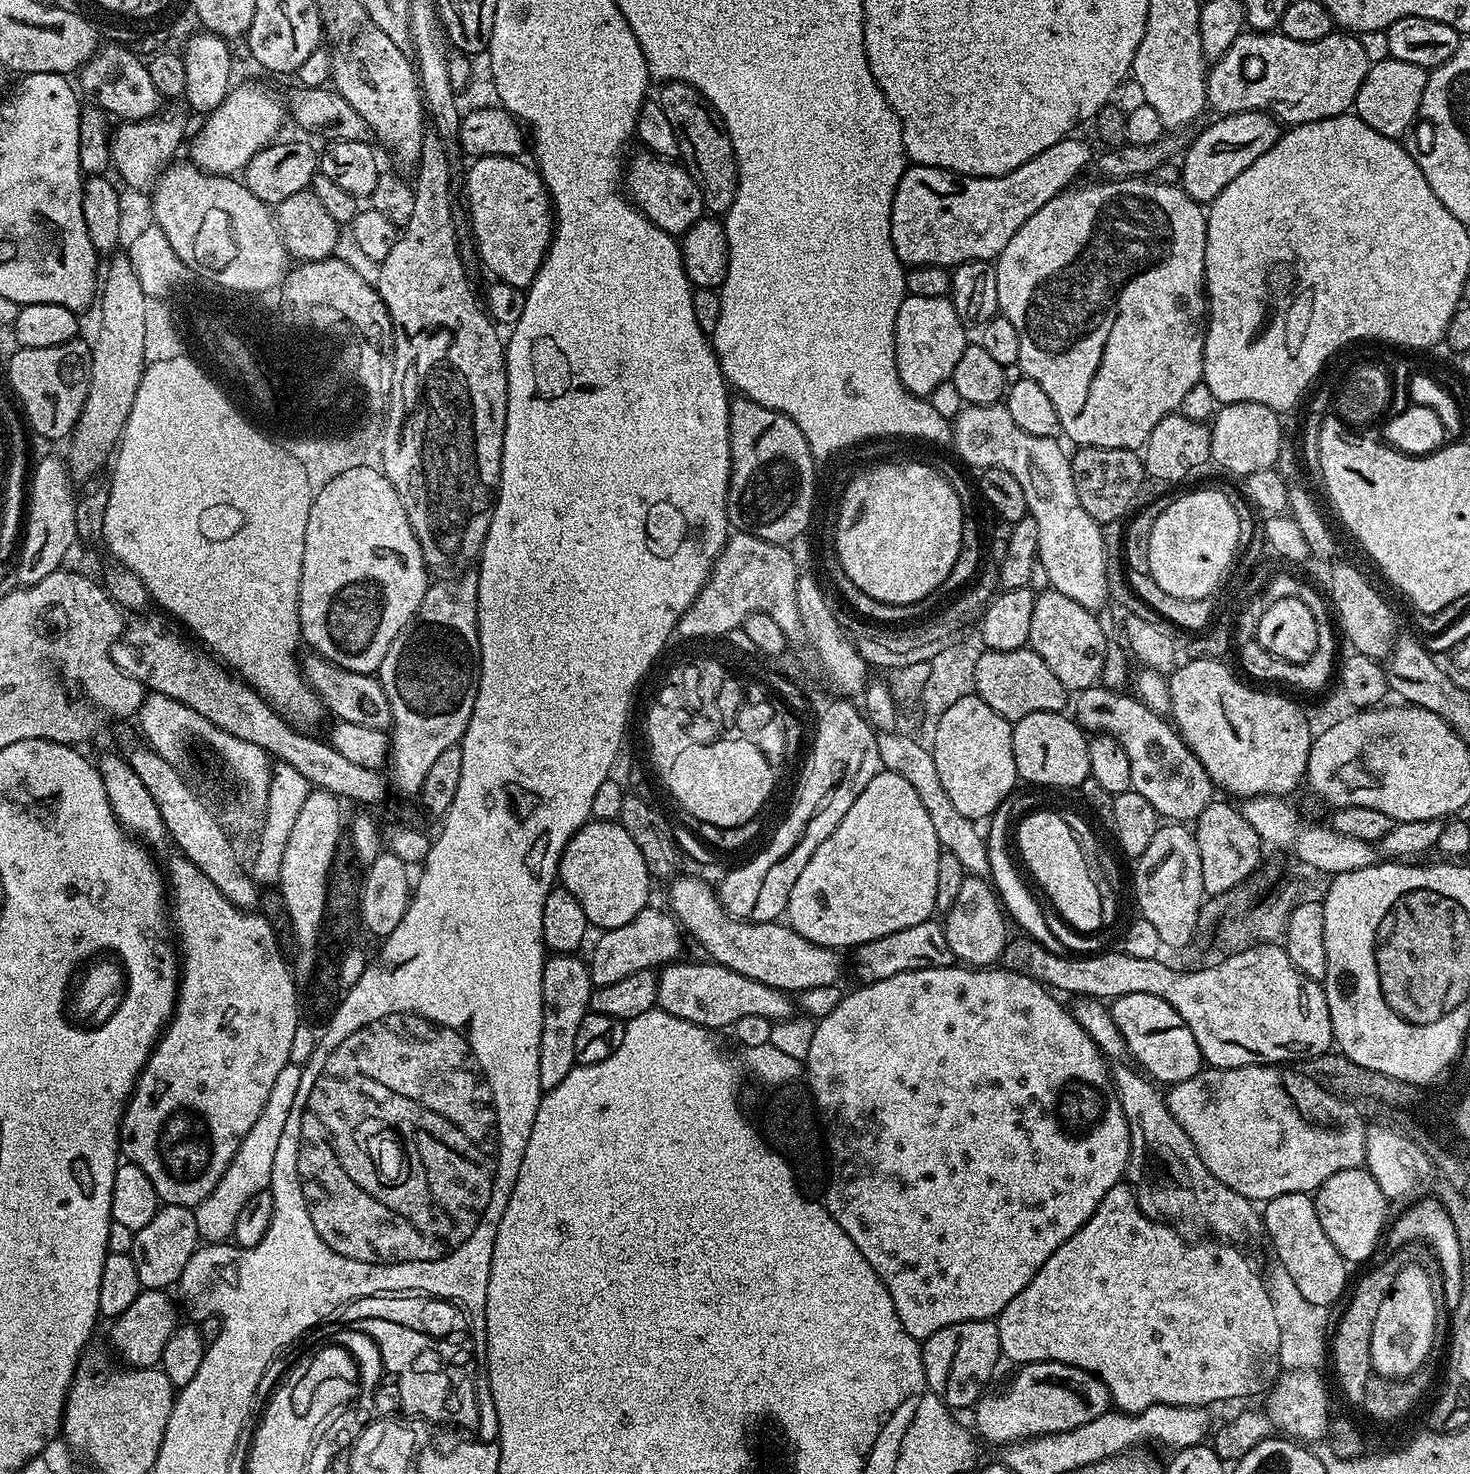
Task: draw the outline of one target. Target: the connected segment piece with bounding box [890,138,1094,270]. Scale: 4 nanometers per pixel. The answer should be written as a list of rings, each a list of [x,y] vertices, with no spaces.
[[[1076,138],[1054,142],[1050,150],[1042,150],[1042,154],[1030,158],[1030,162],[1022,162],[1018,170],[1010,170],[1010,174],[1001,176],[961,176],[958,172],[947,172],[944,168],[921,164],[905,167],[890,214],[890,234],[895,256],[905,266],[933,264],[949,270],[975,260],[995,261],[1002,250],[1006,250],[1006,242],[1010,242],[1010,238],[1022,230],[1022,222],[1026,222],[1030,214],[1038,214],[1038,210],[1042,210],[1050,198],[1059,192],[1067,192],[1081,179],[1079,176],[1083,174],[1084,167],[1093,163],[1094,152],[1088,149],[1087,142],[1072,139]]]

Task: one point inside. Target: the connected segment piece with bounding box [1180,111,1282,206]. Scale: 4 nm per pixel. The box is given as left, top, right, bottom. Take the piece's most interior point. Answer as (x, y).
(1220, 153)

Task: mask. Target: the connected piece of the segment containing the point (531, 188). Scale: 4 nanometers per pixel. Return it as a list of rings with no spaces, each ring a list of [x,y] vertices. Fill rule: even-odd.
[[[481,156],[473,159],[472,164],[468,168],[468,177],[464,180],[464,196],[468,199],[468,220],[472,223],[472,236],[476,239],[476,252],[480,255],[480,260],[493,272],[493,277],[496,280],[504,280],[510,286],[518,286],[522,289],[527,289],[532,283],[532,279],[538,274],[538,270],[544,261],[544,255],[548,253],[550,242],[554,238],[554,213],[552,211],[552,199],[548,196],[548,186],[544,183],[540,173],[535,167],[523,164],[523,159],[515,156]]]

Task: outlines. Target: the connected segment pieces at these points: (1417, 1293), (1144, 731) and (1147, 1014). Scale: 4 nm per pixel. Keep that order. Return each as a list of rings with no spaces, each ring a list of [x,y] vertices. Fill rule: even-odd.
[[[1405,1263],[1404,1269],[1394,1278],[1394,1286],[1382,1307],[1378,1310],[1378,1318],[1374,1318],[1374,1334],[1370,1342],[1372,1355],[1372,1370],[1380,1378],[1412,1378],[1428,1360],[1432,1352],[1432,1343],[1436,1340],[1436,1314],[1438,1307],[1434,1304],[1434,1297],[1430,1291],[1430,1278],[1428,1272],[1419,1264]]]
[[[1103,686],[1083,688],[1075,697],[1074,719],[1081,728],[1092,734],[1112,736],[1126,750],[1126,758],[1130,758],[1132,771],[1131,791],[1142,794],[1150,806],[1168,822],[1194,822],[1206,810],[1206,806],[1214,799],[1214,785],[1206,770],[1198,762],[1198,758],[1188,749],[1180,733],[1165,717],[1154,714],[1135,695],[1124,690],[1115,690]]]
[[[1126,994],[1111,1001],[1110,1009],[1114,1026],[1118,1026],[1128,1047],[1129,1057],[1133,1061],[1136,1059],[1135,1063],[1157,1085],[1171,1086],[1178,1082],[1186,1082],[1194,1078],[1194,1074],[1201,1072],[1202,1057],[1198,1050],[1198,1042],[1194,1042],[1190,1026],[1182,1022],[1182,1014],[1178,1014],[1178,1010],[1170,1006],[1170,1002],[1154,994]]]

